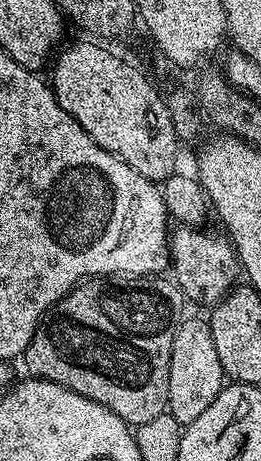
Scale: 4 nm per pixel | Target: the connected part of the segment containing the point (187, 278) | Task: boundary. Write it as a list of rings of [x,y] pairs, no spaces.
[[[205,227],[174,228],[169,239],[169,263],[172,280],[182,294],[188,300],[190,297],[201,305],[212,307],[222,301],[226,293],[234,288],[238,280],[237,273],[239,277],[239,262],[237,251],[228,236],[220,232],[208,233],[207,230]]]

